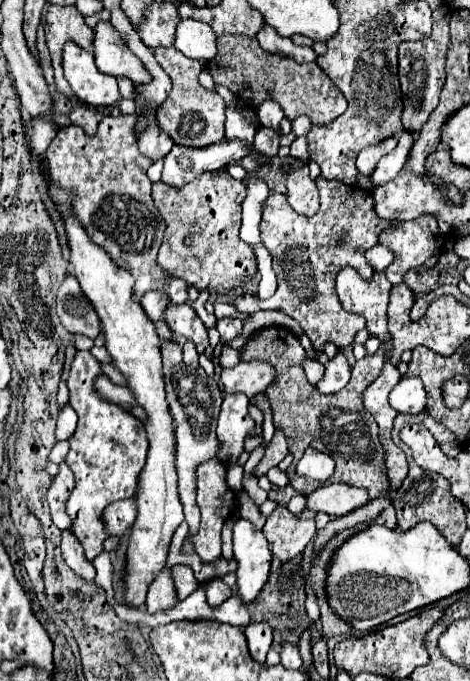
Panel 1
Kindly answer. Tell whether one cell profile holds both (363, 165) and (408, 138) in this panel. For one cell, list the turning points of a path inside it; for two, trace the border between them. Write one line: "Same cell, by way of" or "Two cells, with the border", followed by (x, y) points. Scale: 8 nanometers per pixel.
Two cells, with the border (369, 177), (372, 176), (379, 162), (396, 148), (397, 136)

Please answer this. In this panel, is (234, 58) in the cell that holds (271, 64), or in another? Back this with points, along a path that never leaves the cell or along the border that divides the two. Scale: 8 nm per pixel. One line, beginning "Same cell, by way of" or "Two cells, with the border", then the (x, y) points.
Same cell, by way of (252, 60)

